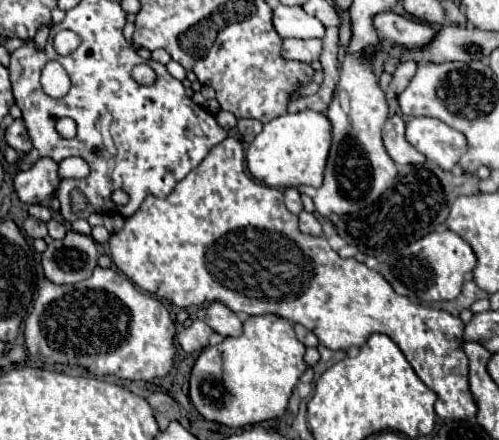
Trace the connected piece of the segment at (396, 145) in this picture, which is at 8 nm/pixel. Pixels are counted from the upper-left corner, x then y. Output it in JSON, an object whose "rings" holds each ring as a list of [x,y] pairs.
{"rings":[[[393,116],[385,122],[383,144],[395,164],[423,164],[425,162],[425,156],[417,152],[405,140],[405,122],[401,120],[401,116]]]}

